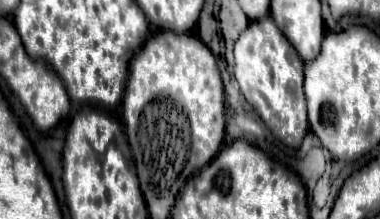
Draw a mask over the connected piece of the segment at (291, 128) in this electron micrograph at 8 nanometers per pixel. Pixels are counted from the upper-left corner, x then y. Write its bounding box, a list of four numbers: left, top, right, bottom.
[235,16,309,148]

